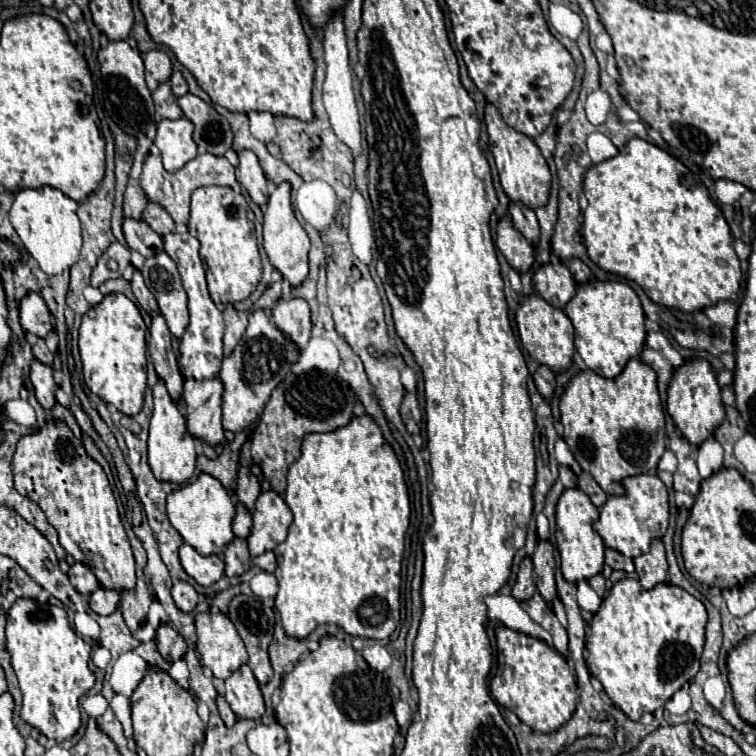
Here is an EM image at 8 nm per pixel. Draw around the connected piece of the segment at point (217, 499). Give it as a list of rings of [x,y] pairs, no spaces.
[[[200,475],[194,483],[180,487],[168,495],[168,519],[172,527],[180,533],[184,543],[194,547],[200,555],[220,555],[222,549],[234,539],[232,519],[236,515],[236,505],[232,497],[222,487],[222,483],[210,475]]]

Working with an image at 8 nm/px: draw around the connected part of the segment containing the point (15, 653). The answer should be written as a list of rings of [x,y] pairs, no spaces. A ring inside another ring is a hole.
[[[20,597],[10,607],[8,617],[6,617],[6,651],[10,653],[10,663],[16,673],[22,697],[24,697],[20,719],[36,727],[48,739],[54,739],[54,741],[70,739],[80,727],[80,703],[78,701],[94,685],[94,673],[88,669],[90,645],[72,631],[66,619],[66,611],[50,603],[40,605],[36,599]]]

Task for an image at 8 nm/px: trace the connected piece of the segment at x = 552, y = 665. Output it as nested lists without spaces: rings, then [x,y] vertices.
[[[508,627],[496,629],[498,643],[498,669],[490,681],[490,691],[494,699],[514,711],[522,723],[526,723],[532,731],[552,733],[570,721],[578,693],[576,693],[576,677],[566,659],[544,641],[534,639],[530,635],[522,635]]]

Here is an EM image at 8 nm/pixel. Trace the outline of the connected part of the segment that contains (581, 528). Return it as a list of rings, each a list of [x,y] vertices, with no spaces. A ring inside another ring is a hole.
[[[566,489],[556,505],[556,545],[560,551],[560,567],[562,575],[568,583],[578,583],[582,579],[590,579],[602,573],[604,567],[604,541],[594,529],[594,521],[598,519],[598,509],[592,505],[590,497],[580,489]]]

